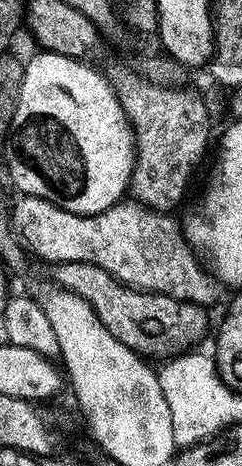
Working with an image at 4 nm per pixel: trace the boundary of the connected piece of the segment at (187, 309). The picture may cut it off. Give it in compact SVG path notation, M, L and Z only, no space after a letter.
M87 263L69 264L69 286L78 296L89 303L100 320L126 347L146 357L156 353L167 356L168 350L183 352L193 348L194 339L206 331L207 308L197 307L195 303L185 303L167 295L157 295L147 291L136 291L125 287L119 279L112 277L99 267L90 267Z

